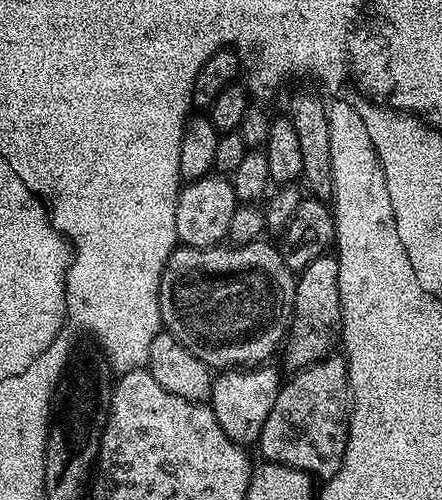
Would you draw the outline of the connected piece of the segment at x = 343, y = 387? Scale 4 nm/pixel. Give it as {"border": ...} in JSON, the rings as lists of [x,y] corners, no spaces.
{"border":[[[330,355],[324,357],[321,361],[316,361],[314,365],[307,366],[306,369],[296,370],[290,377],[293,378],[290,381],[288,378],[282,384],[279,395],[275,399],[275,407],[271,407],[271,415],[267,415],[267,423],[263,423],[263,431],[261,432],[261,440],[259,442],[259,450],[261,449],[262,453],[260,456],[266,461],[275,462],[276,465],[286,465],[292,469],[303,471],[314,479],[331,478],[339,471],[341,465],[344,463],[344,453],[348,443],[351,394],[349,392],[349,368],[347,367],[347,363],[345,362],[344,356]]]}

